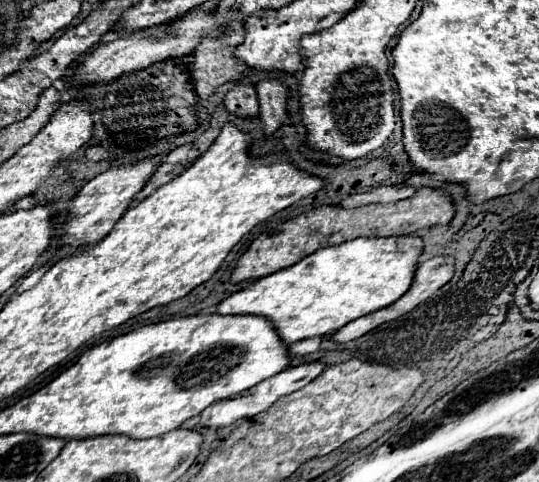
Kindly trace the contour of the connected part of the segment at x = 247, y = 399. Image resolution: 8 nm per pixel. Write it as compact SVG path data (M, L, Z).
M309 363L309 365L297 365L297 367L289 367L261 383L257 383L251 391L245 391L237 397L229 397L229 399L221 399L221 401L215 401L213 405L209 405L201 415L199 415L199 425L201 427L213 427L213 429L219 429L219 427L229 427L233 425L235 421L239 419L249 419L249 417L255 417L257 413L263 413L265 409L269 409L279 397L283 395L289 395L301 387L305 387L309 381L313 381L325 367L319 365L319 363Z

